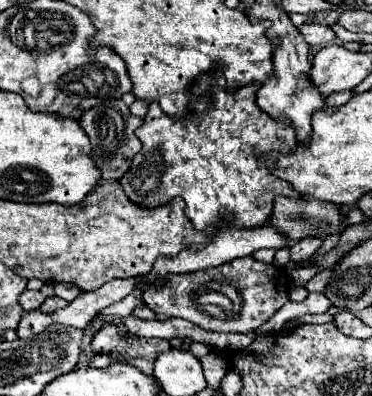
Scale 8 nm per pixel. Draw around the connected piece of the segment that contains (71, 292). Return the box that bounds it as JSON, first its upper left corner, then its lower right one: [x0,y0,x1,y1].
[54,282,82,302]

